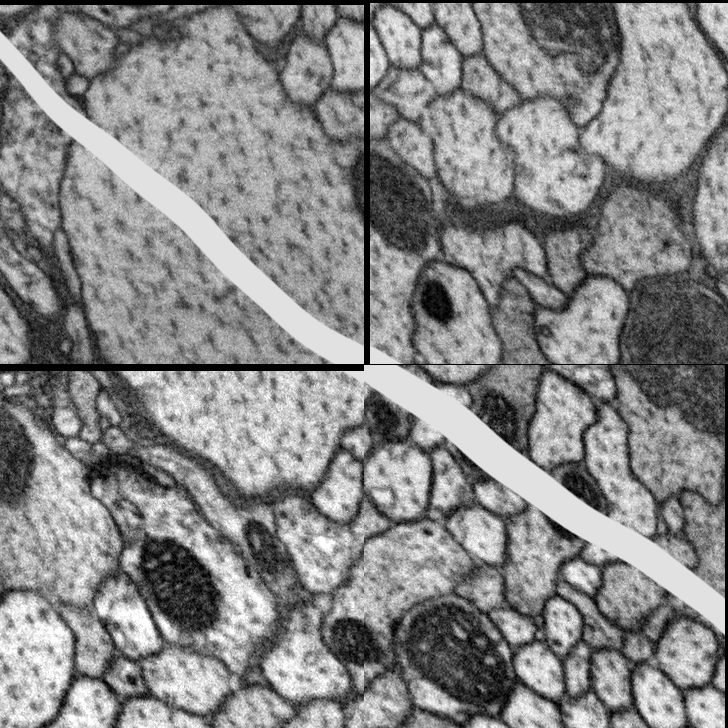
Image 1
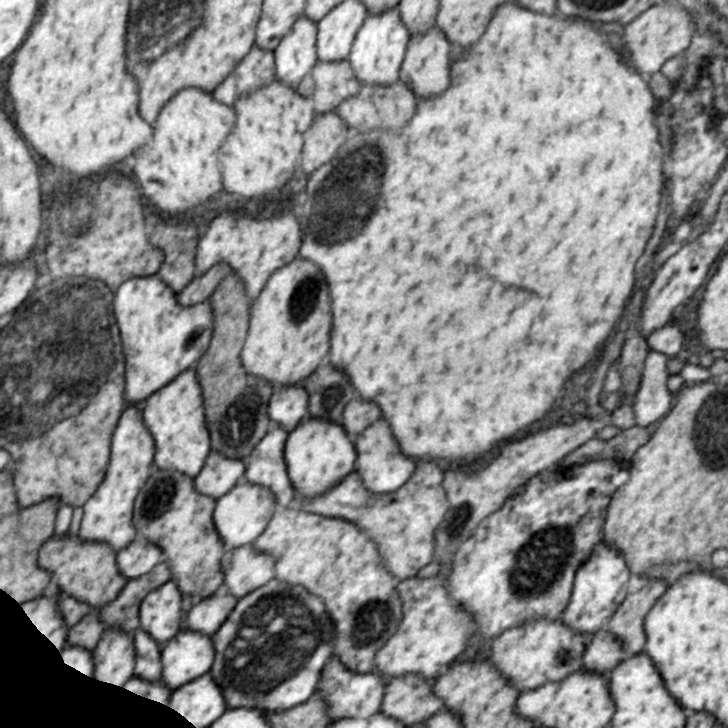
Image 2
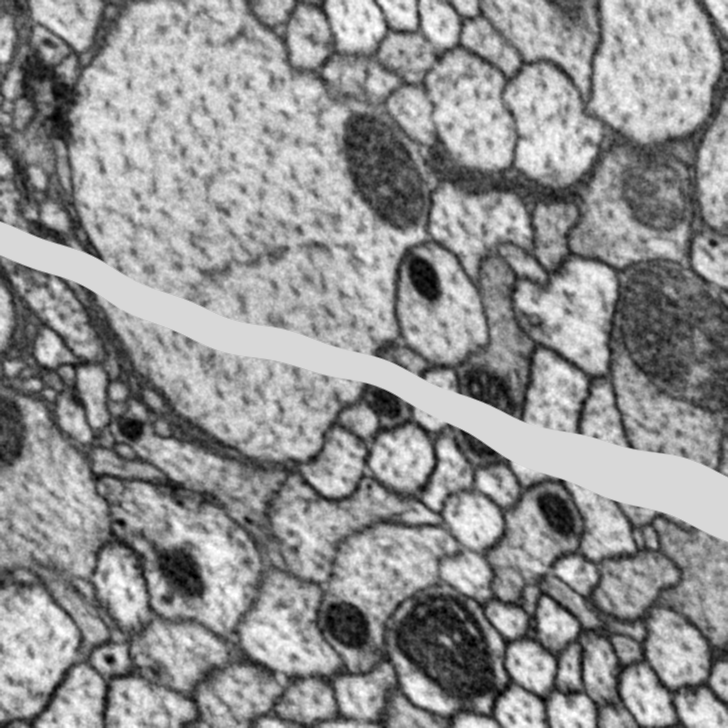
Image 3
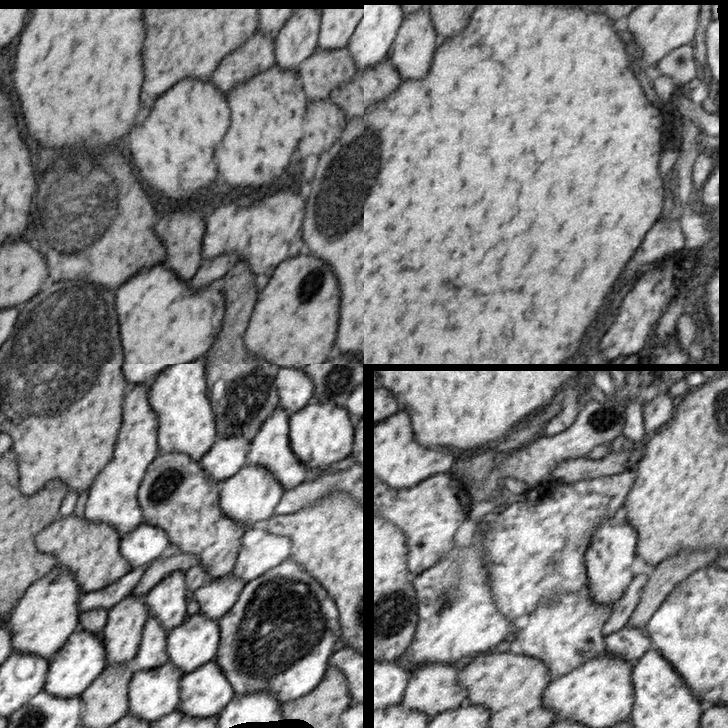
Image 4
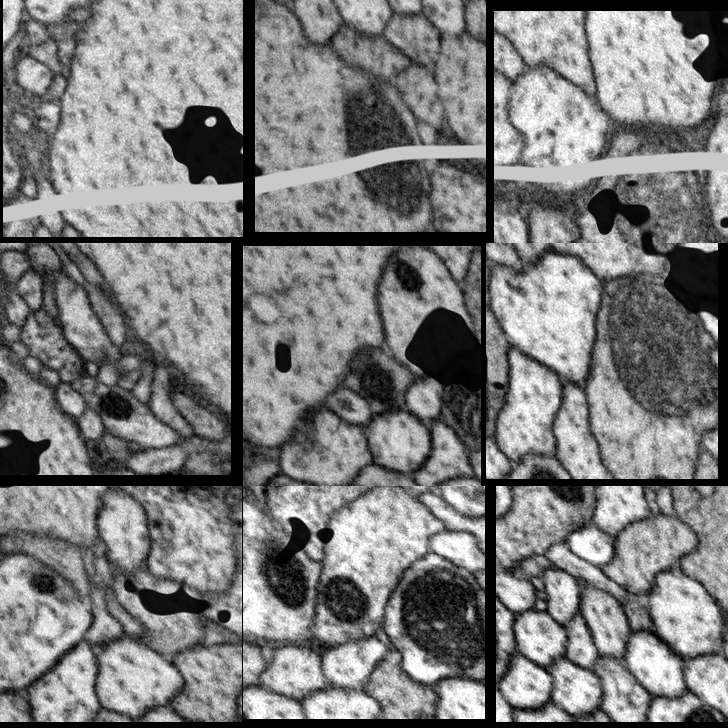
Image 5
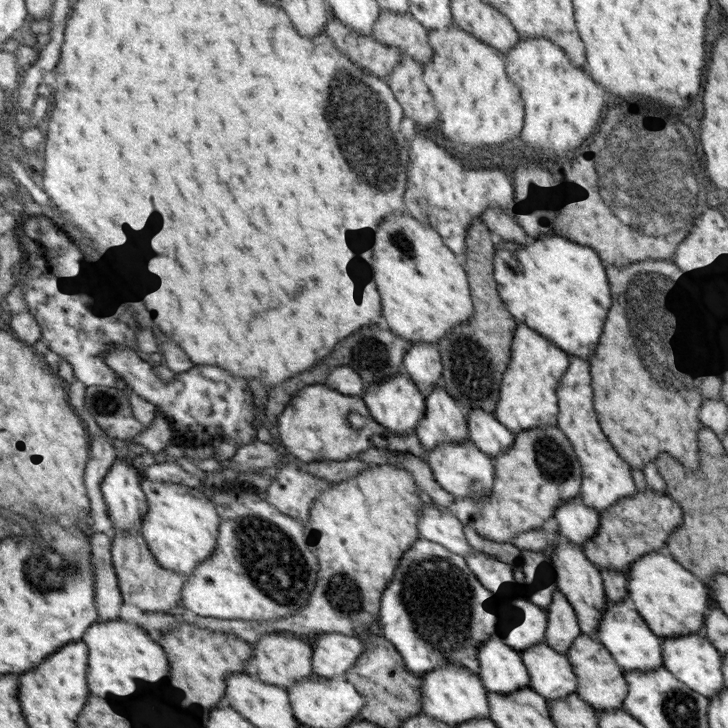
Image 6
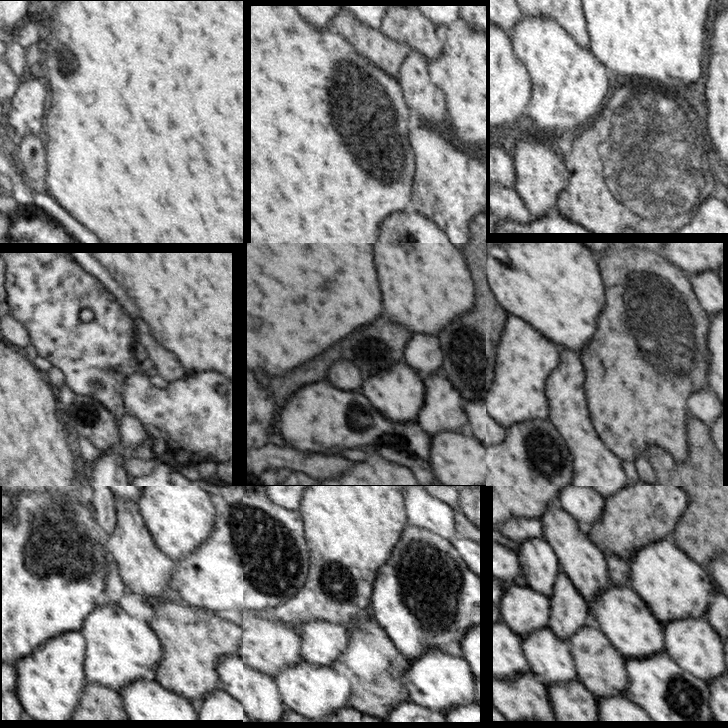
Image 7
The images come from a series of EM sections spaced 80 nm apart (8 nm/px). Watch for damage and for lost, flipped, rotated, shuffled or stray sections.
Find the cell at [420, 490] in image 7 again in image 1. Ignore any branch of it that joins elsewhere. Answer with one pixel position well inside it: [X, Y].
[484, 588]

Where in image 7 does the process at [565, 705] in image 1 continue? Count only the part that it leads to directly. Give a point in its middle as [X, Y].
[549, 658]

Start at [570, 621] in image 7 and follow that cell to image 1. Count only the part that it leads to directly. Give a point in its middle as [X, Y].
[578, 667]

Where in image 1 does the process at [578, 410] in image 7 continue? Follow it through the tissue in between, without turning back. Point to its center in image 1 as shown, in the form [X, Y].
[631, 513]

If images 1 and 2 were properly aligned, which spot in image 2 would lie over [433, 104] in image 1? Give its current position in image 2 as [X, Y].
[303, 107]

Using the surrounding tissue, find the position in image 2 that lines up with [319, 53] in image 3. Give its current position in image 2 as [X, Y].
[414, 69]

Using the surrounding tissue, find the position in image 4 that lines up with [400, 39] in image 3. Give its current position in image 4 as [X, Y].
[335, 67]

